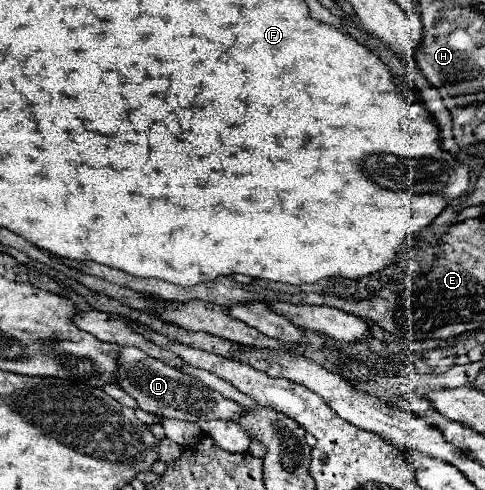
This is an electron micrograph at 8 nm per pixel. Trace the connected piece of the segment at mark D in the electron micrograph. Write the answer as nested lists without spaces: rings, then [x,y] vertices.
[[[135,347],[121,349],[119,369],[117,369],[117,385],[121,389],[125,389],[139,403],[139,407],[143,411],[149,411],[153,415],[161,415],[165,419],[195,423],[197,419],[235,421],[245,415],[245,409],[241,405],[237,405],[235,401],[209,389],[205,383],[197,381],[195,377],[191,377],[175,367],[169,367],[159,359],[145,355],[143,351],[139,351]]]

